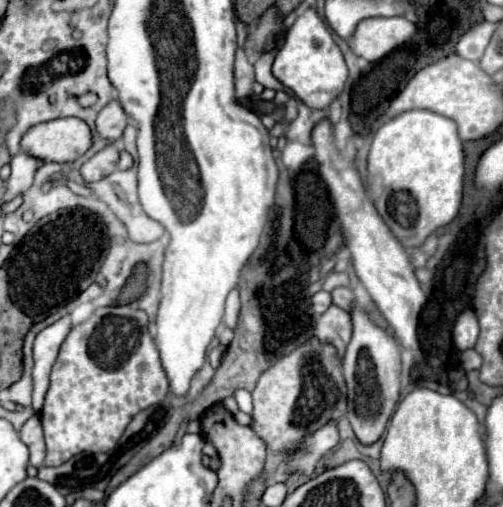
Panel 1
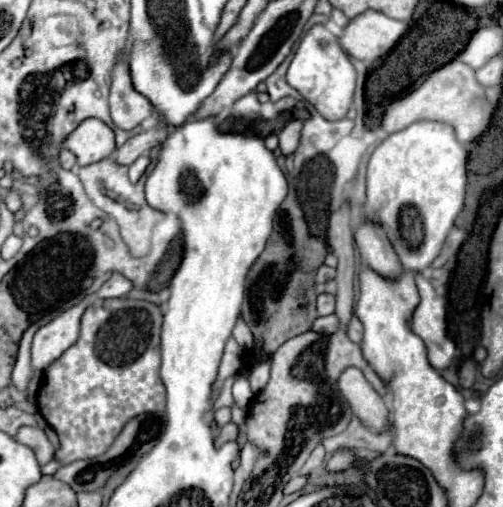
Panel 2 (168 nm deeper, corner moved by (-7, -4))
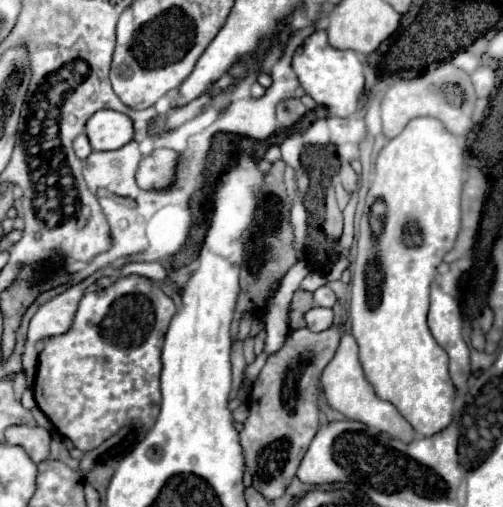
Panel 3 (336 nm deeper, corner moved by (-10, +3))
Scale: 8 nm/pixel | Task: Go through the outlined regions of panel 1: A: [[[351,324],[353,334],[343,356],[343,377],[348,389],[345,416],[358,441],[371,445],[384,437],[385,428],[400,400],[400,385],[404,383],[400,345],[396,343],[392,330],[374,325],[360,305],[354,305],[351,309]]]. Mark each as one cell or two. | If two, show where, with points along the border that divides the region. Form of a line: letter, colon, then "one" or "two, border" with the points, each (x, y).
A: one

